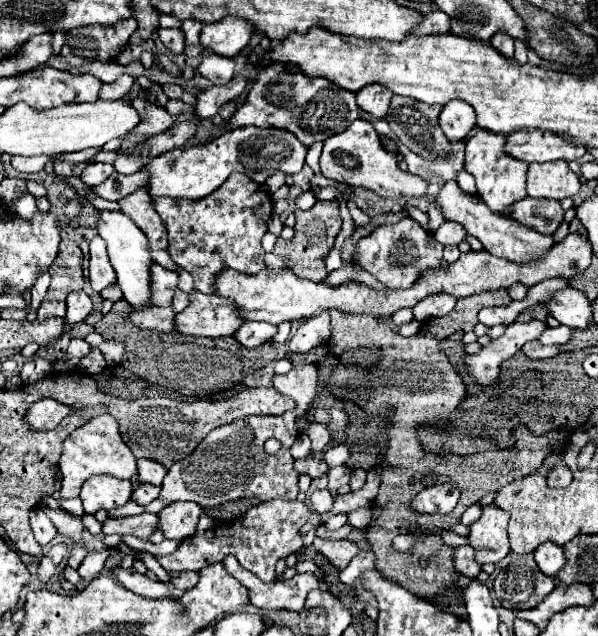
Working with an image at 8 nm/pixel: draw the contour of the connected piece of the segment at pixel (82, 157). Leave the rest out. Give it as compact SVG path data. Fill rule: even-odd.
M84 149L84 151L78 151L78 153L66 153L66 155L54 155L56 161L66 161L66 163L88 163L92 157L96 157L98 153L102 151L100 149Z

